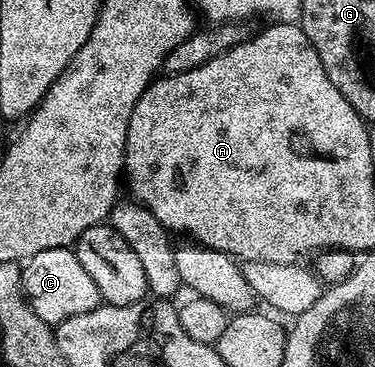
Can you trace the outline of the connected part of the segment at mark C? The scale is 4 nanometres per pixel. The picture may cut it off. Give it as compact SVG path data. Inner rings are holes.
M62 246L37 252L22 263L21 269L23 295L26 296L33 312L41 316L41 320L58 324L69 320L69 316L81 316L81 312L93 312L101 304L97 284L93 284L81 260L77 260L74 249Z

